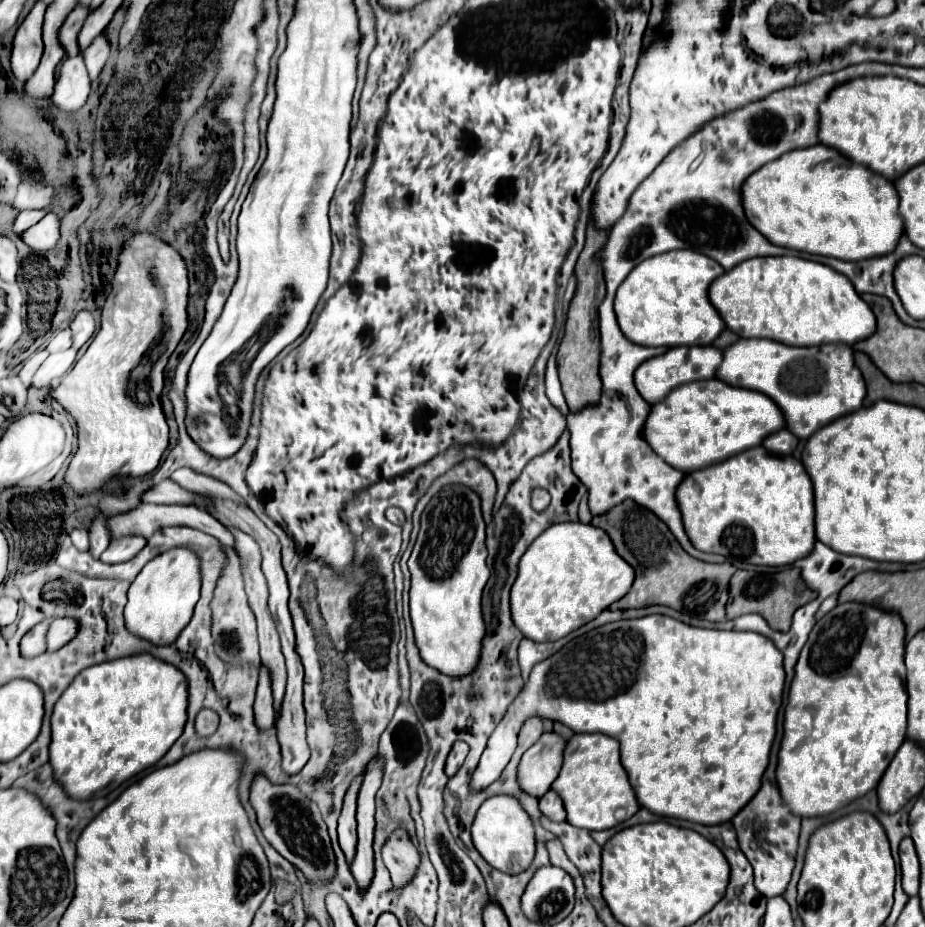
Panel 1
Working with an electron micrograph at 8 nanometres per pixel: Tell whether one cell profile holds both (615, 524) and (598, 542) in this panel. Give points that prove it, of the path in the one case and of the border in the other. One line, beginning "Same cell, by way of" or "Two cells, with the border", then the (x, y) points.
Two cells, with the border (591, 523), (606, 531), (618, 556), (630, 564), (635, 572), (635, 580), (631, 585), (630, 591), (623, 598), (614, 602), (609, 609)

